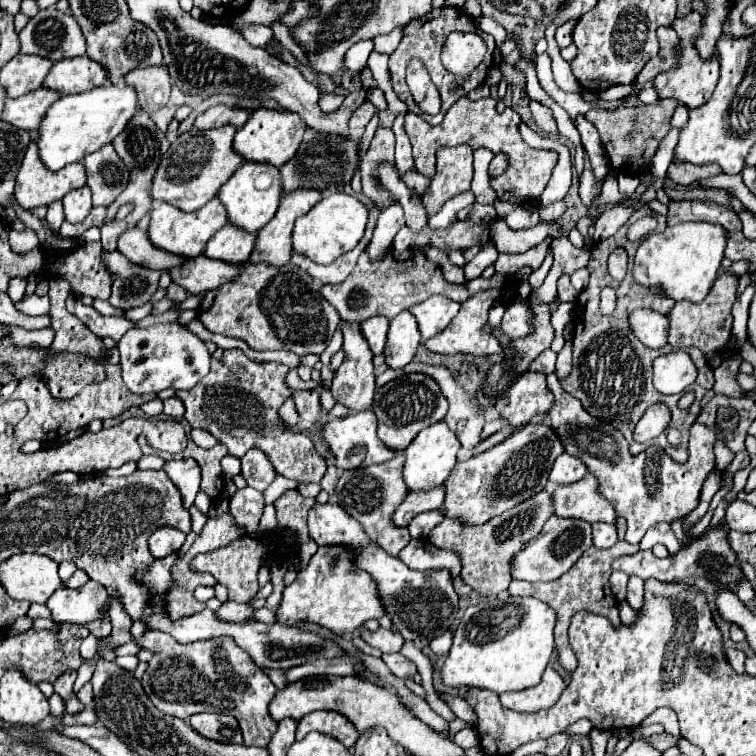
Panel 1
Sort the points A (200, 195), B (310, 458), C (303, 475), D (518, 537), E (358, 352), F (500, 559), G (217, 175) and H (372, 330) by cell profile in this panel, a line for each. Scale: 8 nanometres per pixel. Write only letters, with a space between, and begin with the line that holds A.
A G
B C
D F
E
H

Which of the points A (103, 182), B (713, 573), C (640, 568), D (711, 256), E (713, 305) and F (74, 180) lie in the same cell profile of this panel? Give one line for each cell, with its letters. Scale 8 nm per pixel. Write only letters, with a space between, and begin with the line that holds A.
A
B C
D
E
F

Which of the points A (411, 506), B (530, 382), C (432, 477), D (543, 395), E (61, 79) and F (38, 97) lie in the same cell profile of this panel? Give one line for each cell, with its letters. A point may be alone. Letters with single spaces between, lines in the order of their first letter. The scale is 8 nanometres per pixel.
A
B D
C
E
F

